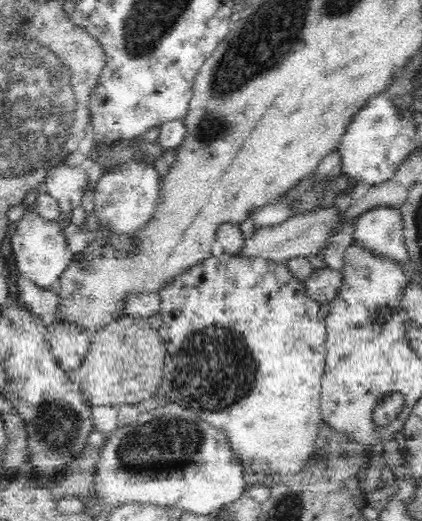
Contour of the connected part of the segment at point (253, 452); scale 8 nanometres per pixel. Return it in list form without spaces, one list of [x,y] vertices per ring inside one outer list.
[[[224,252],[219,256],[210,256],[205,258],[200,264],[189,268],[189,271],[186,271],[185,274],[178,275],[176,280],[174,280],[170,286],[166,287],[165,290],[158,291],[157,293],[161,296],[160,313],[163,320],[162,325],[159,327],[159,331],[162,334],[162,341],[165,342],[166,351],[168,351],[166,356],[166,366],[164,368],[164,382],[161,384],[161,387],[165,390],[165,392],[172,392],[172,394],[166,394],[166,396],[164,396],[166,401],[181,405],[182,408],[188,408],[190,411],[192,411],[192,413],[194,413],[196,417],[202,418],[202,420],[205,422],[214,425],[218,430],[222,431],[222,433],[226,435],[231,449],[240,457],[241,463],[244,464],[244,468],[246,468],[246,472],[254,472],[254,474],[258,476],[272,476],[274,473],[295,474],[300,471],[302,464],[304,464],[304,462],[310,458],[310,454],[314,452],[314,446],[317,444],[319,432],[321,427],[324,426],[321,418],[320,390],[322,390],[322,382],[326,376],[326,356],[328,356],[327,350],[329,339],[326,326],[327,315],[324,314],[322,310],[320,310],[322,303],[314,300],[313,297],[309,295],[305,281],[300,280],[297,276],[293,275],[293,272],[291,272],[287,261],[266,260],[265,257],[262,256],[241,256],[240,254],[232,255],[230,253]]]

